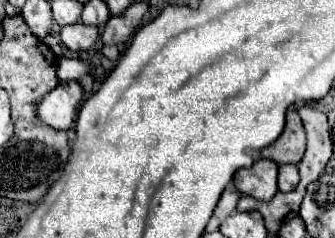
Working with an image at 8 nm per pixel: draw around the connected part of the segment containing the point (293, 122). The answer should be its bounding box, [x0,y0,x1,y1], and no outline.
[261,106,305,164]

